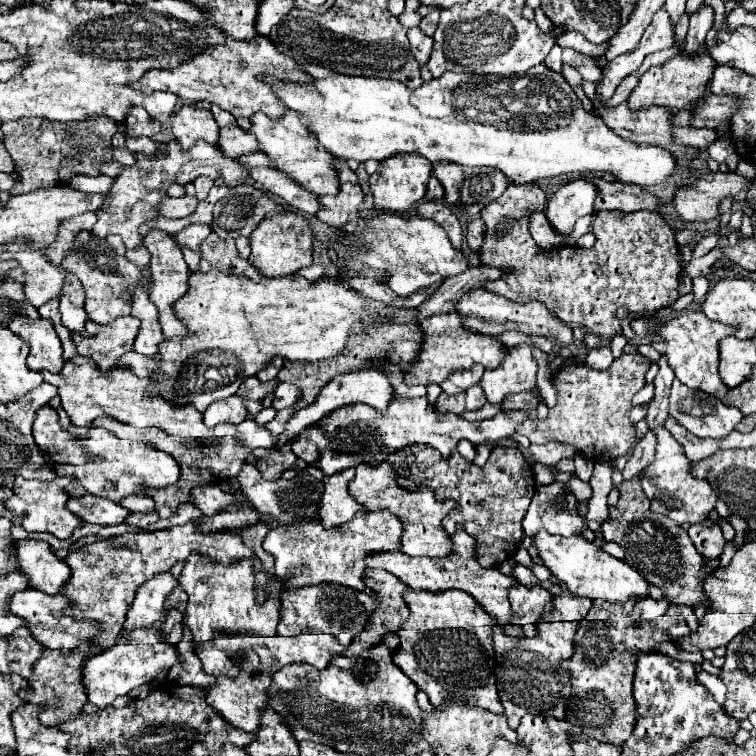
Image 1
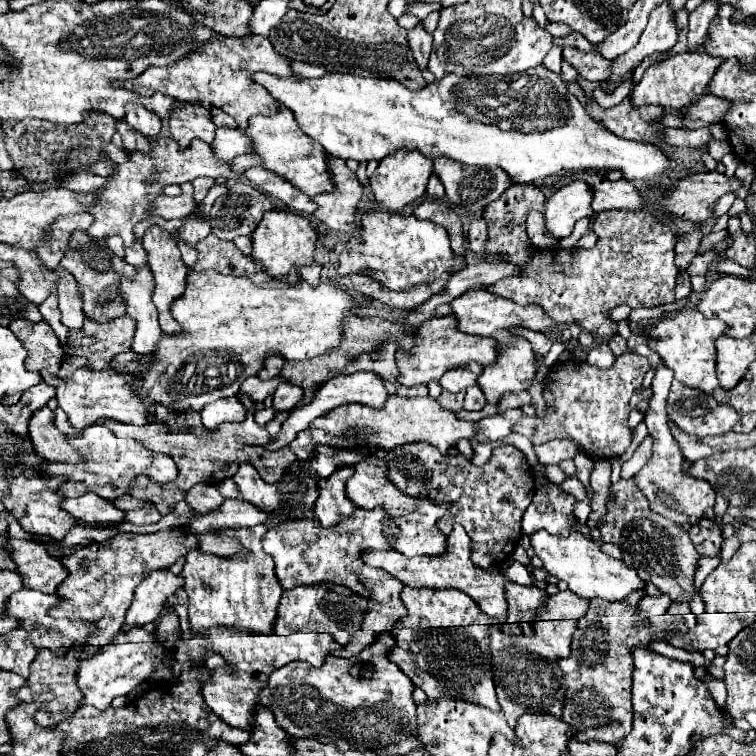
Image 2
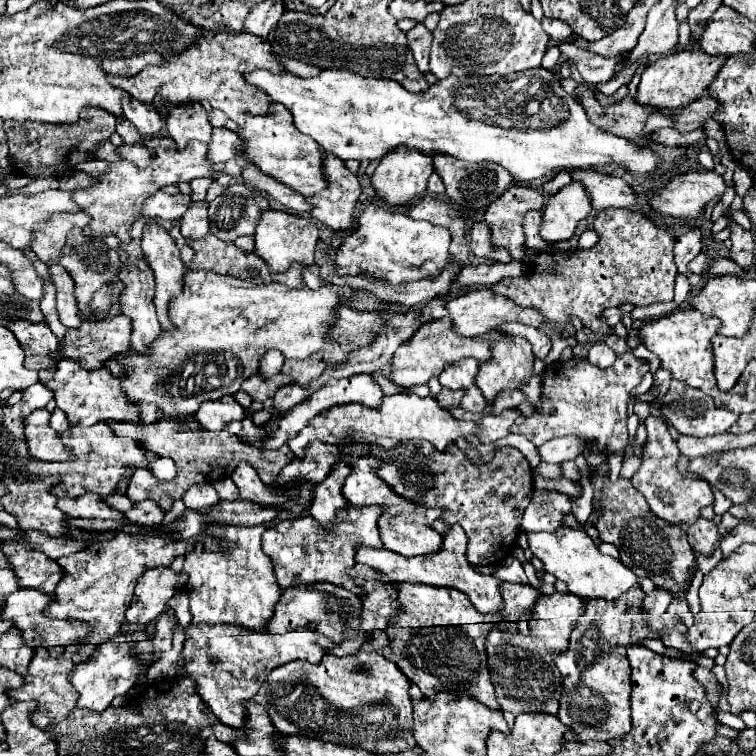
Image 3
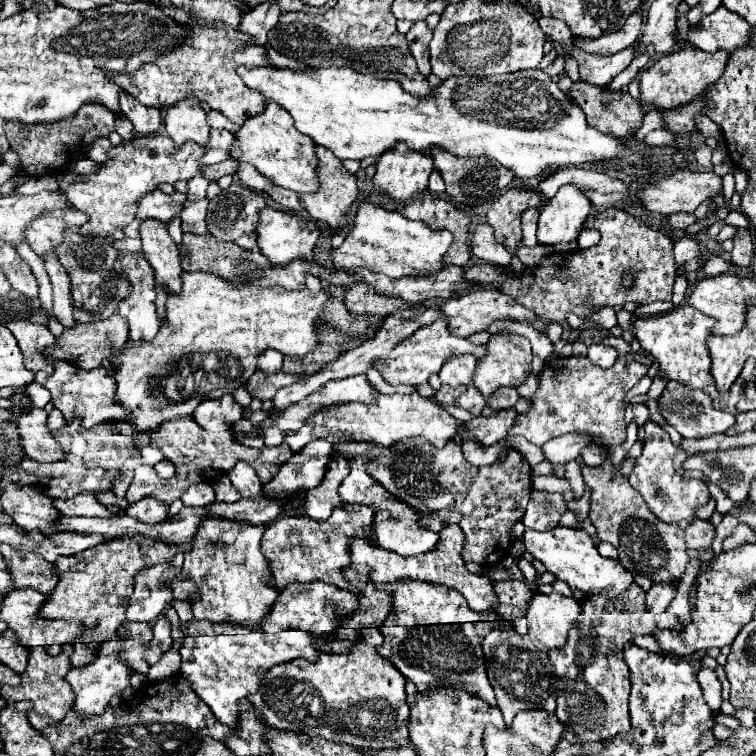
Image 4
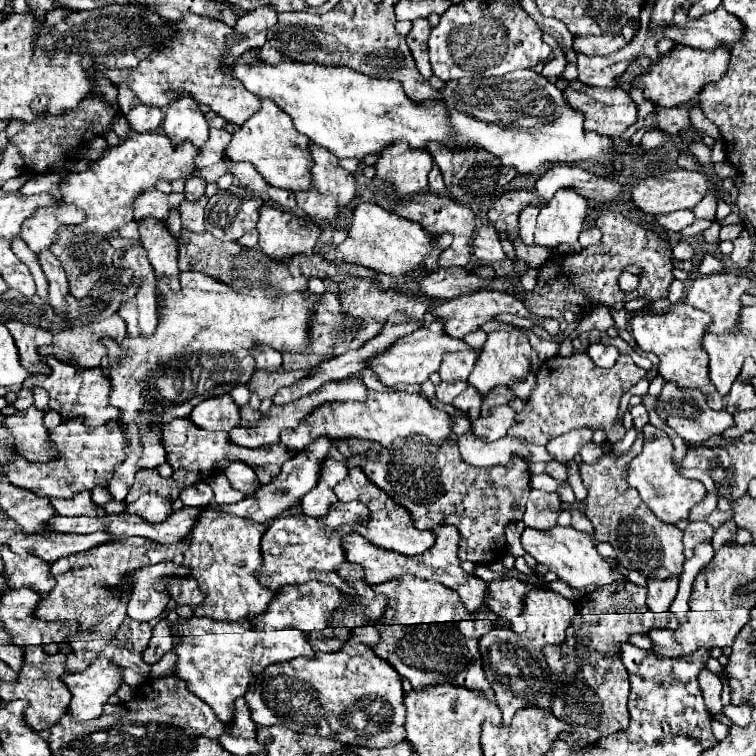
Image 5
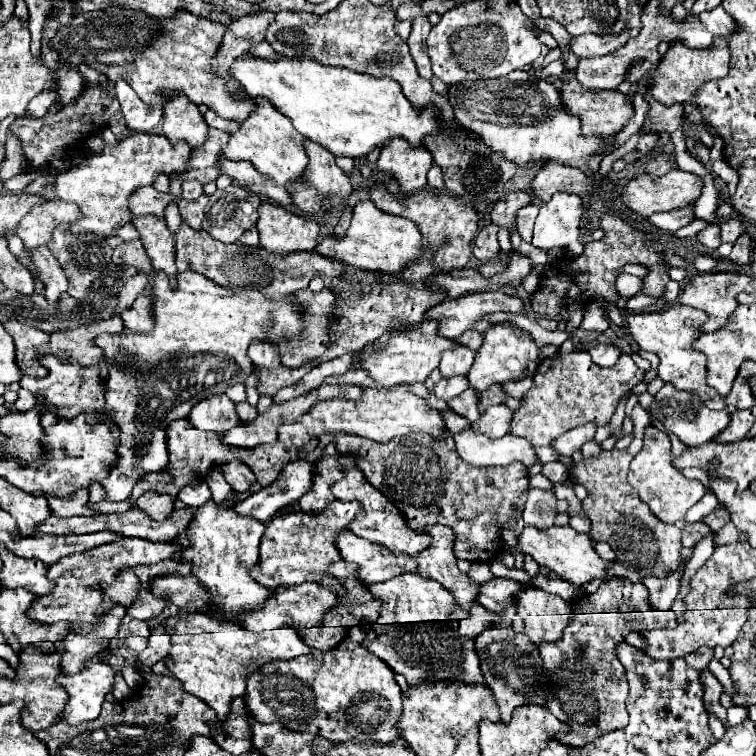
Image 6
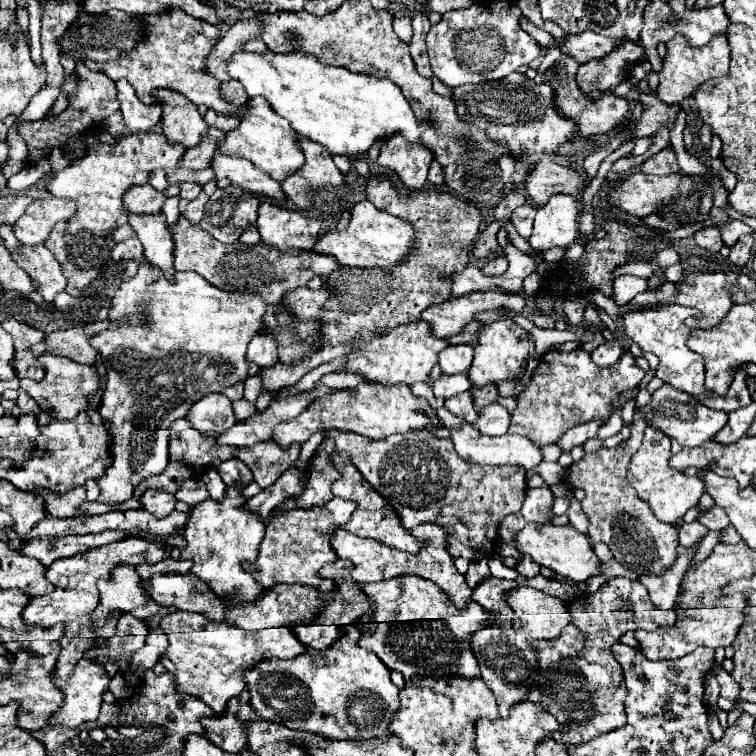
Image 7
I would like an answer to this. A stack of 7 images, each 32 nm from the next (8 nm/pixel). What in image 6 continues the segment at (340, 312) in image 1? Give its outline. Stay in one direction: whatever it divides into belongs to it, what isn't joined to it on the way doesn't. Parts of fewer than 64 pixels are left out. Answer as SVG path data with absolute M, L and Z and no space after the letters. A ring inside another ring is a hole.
M180 272L178 288L170 288L166 274L154 274L154 316L156 326L150 334L134 334L128 328L120 336L102 334L94 342L104 348L104 358L108 362L108 392L106 392L106 410L116 412L114 422L120 428L120 460L112 468L110 476L102 480L106 490L106 500L126 500L132 492L136 480L146 472L160 472L168 464L166 434L164 428L178 418L188 418L188 412L204 400L204 396L224 394L230 386L246 382L254 370L254 364L248 360L248 346L254 338L280 346L282 342L290 348L302 344L302 320L304 310L300 300L284 296L284 300L272 302L258 288L224 288L212 280L206 280L198 272Z

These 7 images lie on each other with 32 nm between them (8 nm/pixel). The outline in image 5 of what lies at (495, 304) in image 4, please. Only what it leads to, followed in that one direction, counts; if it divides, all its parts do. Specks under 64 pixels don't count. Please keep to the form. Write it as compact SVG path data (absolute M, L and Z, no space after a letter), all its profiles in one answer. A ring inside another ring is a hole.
M472 292L444 300L434 308L434 314L444 320L444 330L454 338L464 338L468 332L480 330L482 324L500 314L530 318L524 304L506 292Z

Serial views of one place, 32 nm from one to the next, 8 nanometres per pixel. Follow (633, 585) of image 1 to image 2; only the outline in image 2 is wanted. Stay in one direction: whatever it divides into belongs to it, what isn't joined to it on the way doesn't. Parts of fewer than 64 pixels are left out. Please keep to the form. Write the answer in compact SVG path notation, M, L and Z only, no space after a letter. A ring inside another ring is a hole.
M544 530L530 536L532 548L536 550L536 556L544 562L544 568L556 576L558 580L566 582L570 592L574 592L580 598L604 598L610 602L624 600L632 592L644 592L644 580L636 574L636 570L628 568L622 560L616 560L596 546L590 538L586 538L580 532L572 532L568 538L564 536L552 536Z

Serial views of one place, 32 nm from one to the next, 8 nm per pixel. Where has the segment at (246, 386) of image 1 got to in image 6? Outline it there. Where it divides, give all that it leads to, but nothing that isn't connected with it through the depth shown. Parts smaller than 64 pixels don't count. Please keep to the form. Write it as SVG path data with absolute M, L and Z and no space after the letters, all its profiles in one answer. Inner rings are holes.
M278 366L276 370L258 370L256 372L256 388L260 396L274 396L278 392L278 388L282 386L292 386L296 384L306 372L310 372L314 366L302 366L302 368L294 368L288 370L284 366Z

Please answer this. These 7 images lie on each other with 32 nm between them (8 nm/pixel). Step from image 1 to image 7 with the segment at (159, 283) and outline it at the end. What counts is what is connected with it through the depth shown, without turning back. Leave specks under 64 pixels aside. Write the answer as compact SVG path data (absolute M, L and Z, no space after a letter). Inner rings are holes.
M130 214L128 222L134 228L138 240L142 242L144 256L150 262L150 266L160 268L172 280L176 272L174 270L174 244L172 244L172 232L168 230L164 214L152 214L152 216Z

